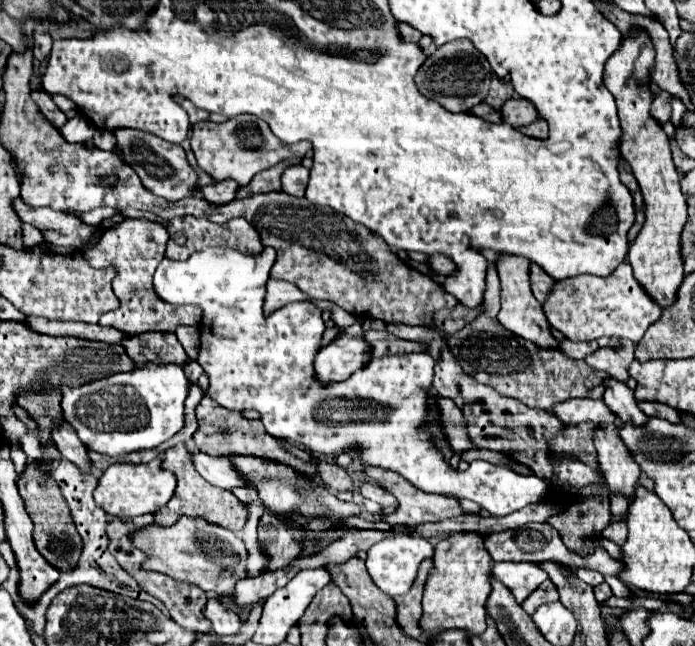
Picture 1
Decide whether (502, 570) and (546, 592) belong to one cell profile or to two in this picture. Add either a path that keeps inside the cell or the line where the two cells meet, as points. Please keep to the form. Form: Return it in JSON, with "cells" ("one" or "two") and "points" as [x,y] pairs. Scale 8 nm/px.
{"cells":"two","points":[[522,604],[548,578]]}

